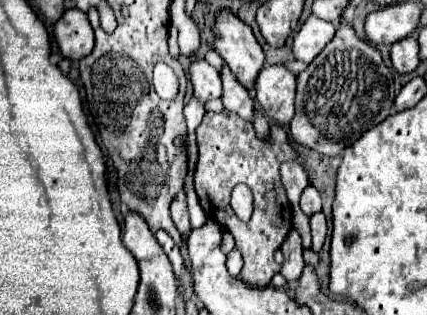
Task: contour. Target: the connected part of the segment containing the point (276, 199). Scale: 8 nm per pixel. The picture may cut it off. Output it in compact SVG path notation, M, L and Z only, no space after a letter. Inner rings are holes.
M206 113L196 135L198 135L200 157L198 157L196 173L194 173L194 189L198 193L200 205L202 205L204 213L208 215L208 219L216 221L218 225L224 225L234 235L236 249L244 257L244 267L242 267L240 279L248 285L254 285L254 287L268 287L270 279L280 271L280 265L274 261L274 251L282 245L282 241L286 239L286 235L292 227L290 203L288 203L286 191L280 183L280 163L282 161L296 161L296 153L290 147L284 129L270 127L270 139L262 141L256 137L254 125L246 123L242 117L238 117L234 113ZM238 183L246 183L254 193L254 213L252 213L252 219L248 223L240 221L230 207L230 193L232 193L234 185L238 185Z

